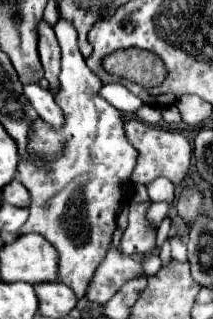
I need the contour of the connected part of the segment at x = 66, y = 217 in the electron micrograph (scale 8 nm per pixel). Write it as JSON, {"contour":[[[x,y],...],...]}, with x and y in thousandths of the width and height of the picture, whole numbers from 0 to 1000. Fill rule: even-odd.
{"contour":[[[315,63],[258,75],[258,107],[286,144],[286,288],[258,320],[305,357],[305,395],[258,414],[192,370],[155,389],[164,420],[136,470],[230,495],[230,539],[164,527],[146,508],[89,502],[99,571],[146,608],[146,677],[80,734],[202,734],[305,815],[305,865],[277,865],[362,934],[399,934],[408,897],[465,840],[465,821],[521,777],[521,740],[549,721],[540,658],[587,627],[615,533],[643,502],[643,470],[577,420],[577,364],[502,326],[455,288],[474,251],[408,213],[399,182],[362,150],[362,100]]]}

